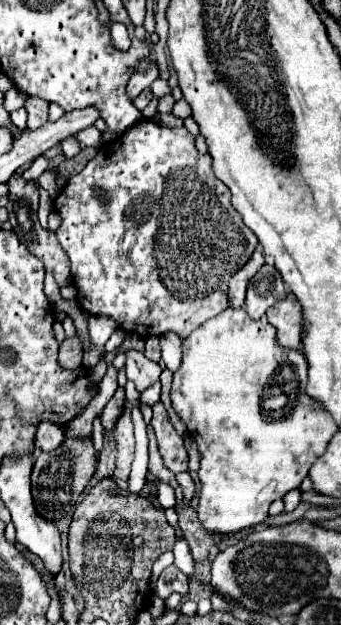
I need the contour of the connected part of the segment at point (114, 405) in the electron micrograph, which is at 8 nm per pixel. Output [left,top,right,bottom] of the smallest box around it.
[101,387,125,431]

